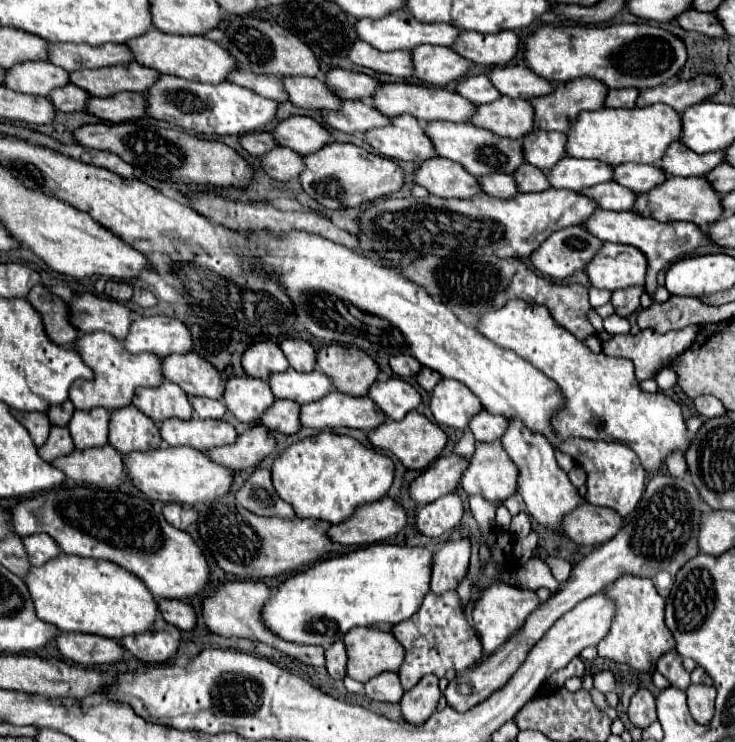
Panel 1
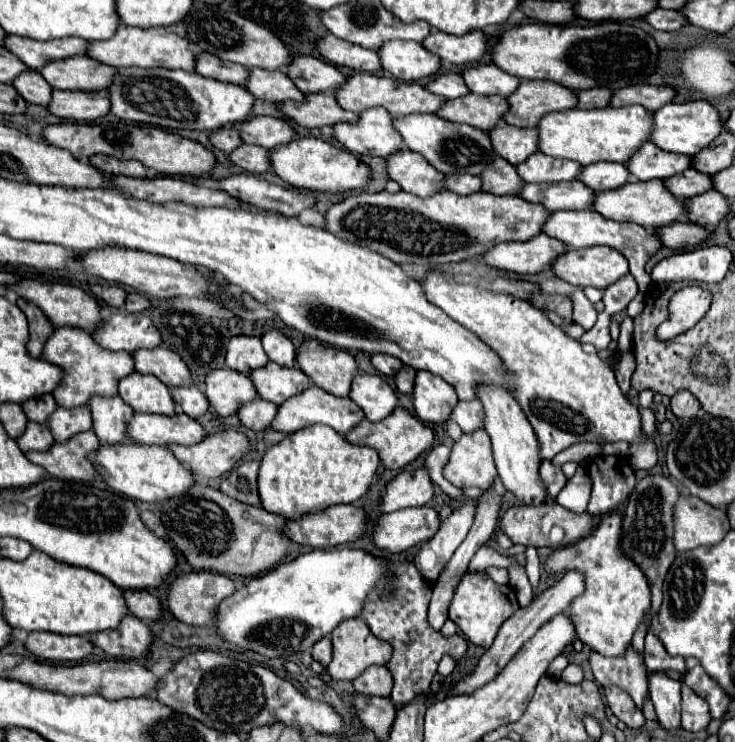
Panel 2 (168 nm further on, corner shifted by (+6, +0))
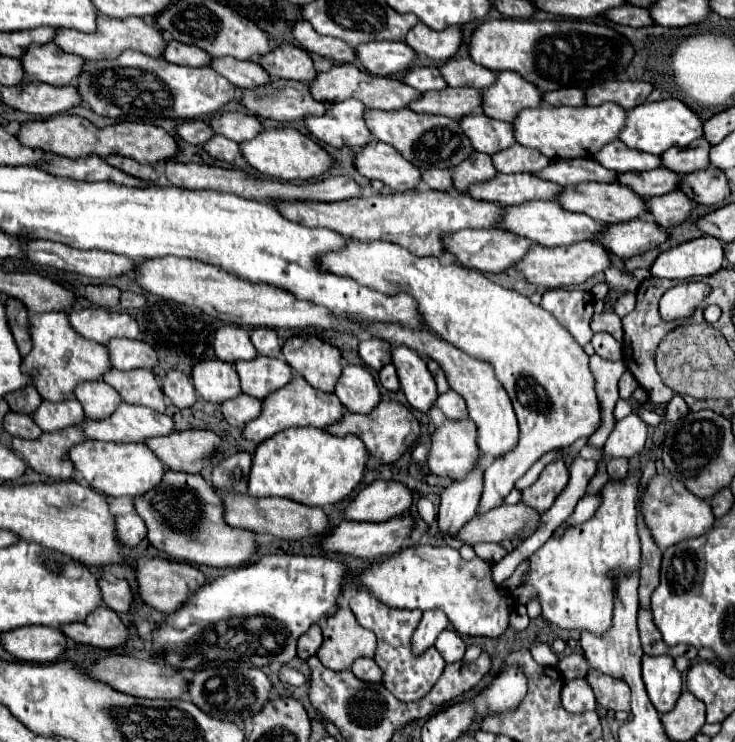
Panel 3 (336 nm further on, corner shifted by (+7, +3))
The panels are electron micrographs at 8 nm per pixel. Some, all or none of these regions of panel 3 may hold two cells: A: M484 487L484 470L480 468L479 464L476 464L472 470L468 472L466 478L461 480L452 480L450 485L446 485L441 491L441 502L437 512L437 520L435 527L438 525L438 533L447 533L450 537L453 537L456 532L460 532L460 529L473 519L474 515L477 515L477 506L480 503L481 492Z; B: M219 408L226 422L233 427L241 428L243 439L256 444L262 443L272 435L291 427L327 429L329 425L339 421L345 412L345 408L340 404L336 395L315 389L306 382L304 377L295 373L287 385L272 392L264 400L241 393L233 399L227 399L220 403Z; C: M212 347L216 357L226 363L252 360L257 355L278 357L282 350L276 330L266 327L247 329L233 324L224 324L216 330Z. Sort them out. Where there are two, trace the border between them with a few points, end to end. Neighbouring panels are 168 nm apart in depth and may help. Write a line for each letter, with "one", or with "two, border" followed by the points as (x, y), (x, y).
A: one
B: two, border (261, 400), (259, 413), (240, 427)
C: two, border (249, 329), (249, 340), (257, 354)

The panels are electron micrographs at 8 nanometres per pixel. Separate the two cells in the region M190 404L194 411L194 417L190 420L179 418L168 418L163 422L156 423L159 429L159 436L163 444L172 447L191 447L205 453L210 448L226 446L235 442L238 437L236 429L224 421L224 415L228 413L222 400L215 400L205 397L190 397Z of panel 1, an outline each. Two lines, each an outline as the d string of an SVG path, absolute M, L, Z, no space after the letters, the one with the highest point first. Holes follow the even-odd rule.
M190 397L194 417L200 419L222 420L228 413L222 400L205 397Z
M168 418L156 423L156 426L163 444L172 447L191 447L203 453L210 448L229 445L238 437L236 429L224 419Z

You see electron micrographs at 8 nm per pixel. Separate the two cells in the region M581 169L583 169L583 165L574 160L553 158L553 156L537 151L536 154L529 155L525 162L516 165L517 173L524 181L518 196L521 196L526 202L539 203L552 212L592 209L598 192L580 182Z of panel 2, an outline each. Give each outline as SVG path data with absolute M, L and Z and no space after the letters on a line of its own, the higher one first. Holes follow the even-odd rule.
M540 151L516 165L517 173L524 183L537 184L577 181L580 179L581 169L583 165L574 160L553 158Z
M577 181L524 183L518 196L526 202L539 203L552 212L559 210L589 210L598 192Z

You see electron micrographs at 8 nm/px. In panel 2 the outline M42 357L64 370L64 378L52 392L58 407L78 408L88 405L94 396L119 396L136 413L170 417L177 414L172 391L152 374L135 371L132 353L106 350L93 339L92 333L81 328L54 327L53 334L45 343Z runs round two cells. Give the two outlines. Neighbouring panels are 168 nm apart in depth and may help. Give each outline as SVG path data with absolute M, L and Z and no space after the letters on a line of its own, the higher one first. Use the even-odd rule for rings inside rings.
M54 327L42 357L64 370L64 378L52 393L58 407L67 409L86 406L94 396L118 396L119 381L135 371L132 353L106 350L93 339L92 333L81 328Z
M133 371L133 374L122 378L118 384L118 396L136 413L170 417L177 414L172 391L152 374Z

